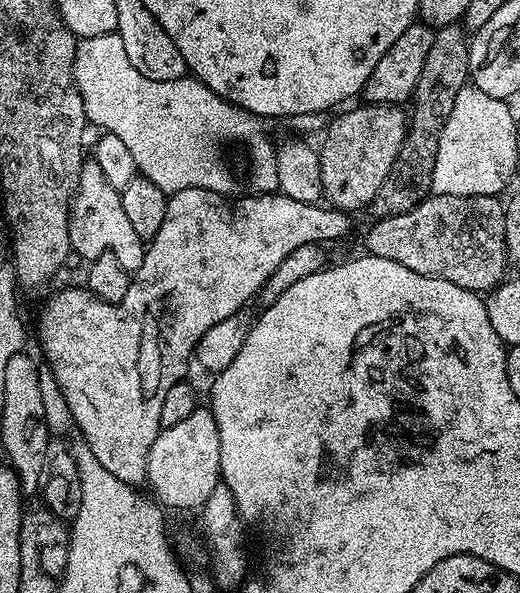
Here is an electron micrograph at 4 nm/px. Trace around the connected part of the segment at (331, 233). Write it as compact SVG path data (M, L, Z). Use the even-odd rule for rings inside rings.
M184 189L172 194L167 215L163 215L163 227L151 238L136 279L130 280L121 304L100 301L85 287L61 289L46 299L37 317L37 337L66 400L68 416L73 425L81 428L89 444L87 452L127 485L146 484L149 448L162 430L159 410L163 407L163 395L171 391L174 381L186 380L185 372L199 339L215 323L223 323L223 319L242 312L279 263L293 251L304 250L305 245L316 241L337 241L349 233L351 217L342 209L320 209L320 204L296 202L280 191L252 196L228 201L228 196L206 189Z

